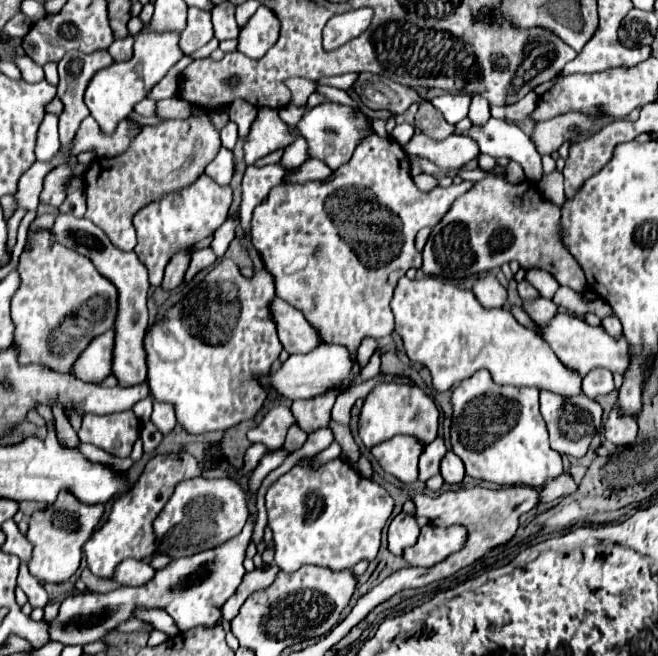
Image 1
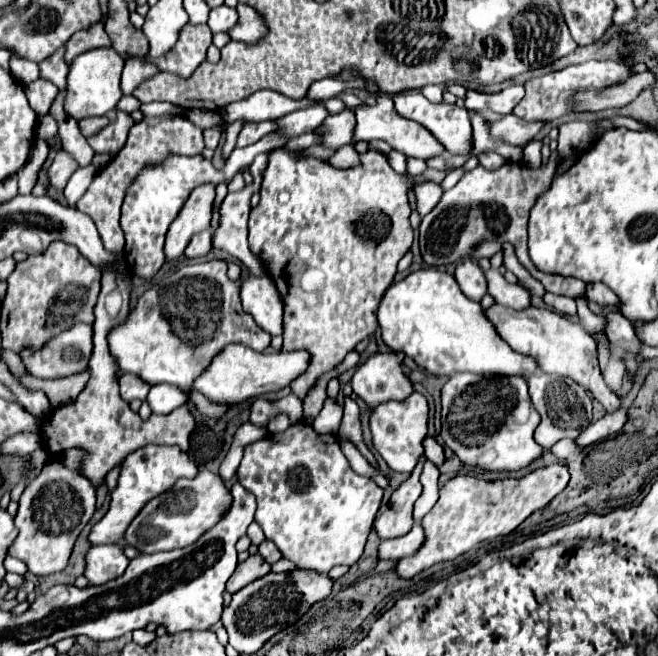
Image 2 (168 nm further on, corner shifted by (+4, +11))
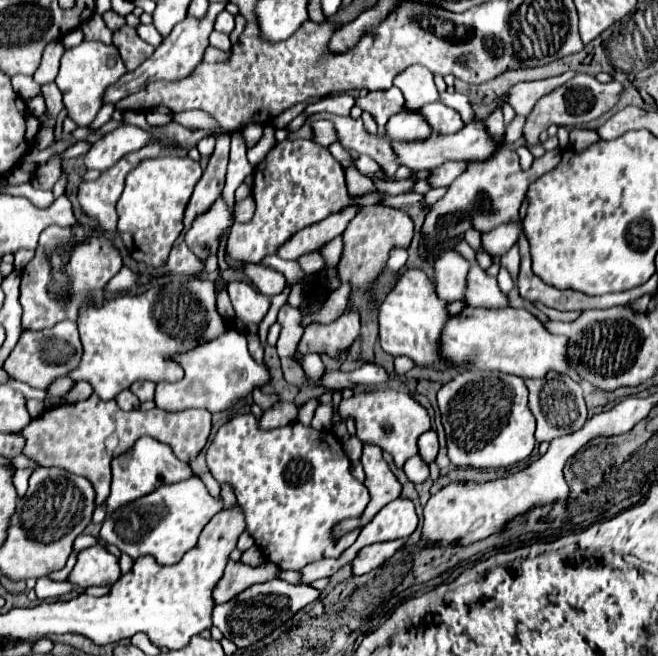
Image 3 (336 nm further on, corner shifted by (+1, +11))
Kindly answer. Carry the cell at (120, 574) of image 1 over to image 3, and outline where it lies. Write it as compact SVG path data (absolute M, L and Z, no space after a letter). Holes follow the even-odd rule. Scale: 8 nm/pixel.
M94 545L82 549L76 555L76 565L68 575L68 583L78 587L92 587L92 585L112 585L120 579L118 559L106 551L106 547Z

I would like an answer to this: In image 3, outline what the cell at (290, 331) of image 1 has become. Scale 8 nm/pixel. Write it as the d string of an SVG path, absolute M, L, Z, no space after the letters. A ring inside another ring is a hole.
M244 281L228 283L226 291L230 295L230 301L238 319L242 319L246 325L262 321L262 317L270 307L270 299L266 295L262 295L250 283L244 283Z

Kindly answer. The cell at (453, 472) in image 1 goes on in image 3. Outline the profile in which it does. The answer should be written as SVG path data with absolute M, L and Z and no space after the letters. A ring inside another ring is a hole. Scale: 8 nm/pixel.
M428 431L428 433L422 433L420 435L420 441L418 441L418 455L426 461L426 463L432 463L438 455L438 437L434 431Z

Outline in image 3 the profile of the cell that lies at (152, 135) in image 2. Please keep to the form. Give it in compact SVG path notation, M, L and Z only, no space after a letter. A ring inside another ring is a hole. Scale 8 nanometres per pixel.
M148 145L148 147L140 149L140 151L134 151L134 153L124 155L114 167L102 171L102 175L100 175L96 181L88 181L88 183L82 183L82 185L80 185L78 201L80 201L80 205L82 205L82 209L84 209L84 213L98 221L98 227L96 227L96 229L102 231L104 237L112 239L112 237L114 237L114 229L116 229L116 221L118 221L118 219L116 219L116 201L118 201L118 197L120 197L120 193L122 193L122 189L124 189L124 179L126 179L128 171L132 171L134 165L138 165L138 163L140 163L142 159L146 159L146 157L160 157L160 155L178 155L178 157L184 157L186 153L188 153L188 151L186 151L186 149L180 149L180 147L172 149L172 147L162 147L162 145Z

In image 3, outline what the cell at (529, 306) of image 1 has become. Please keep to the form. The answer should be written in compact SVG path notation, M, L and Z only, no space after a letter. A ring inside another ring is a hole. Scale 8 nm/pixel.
M472 265L468 271L466 281L466 293L464 293L464 305L466 307L506 307L508 299L498 289L498 283L494 277L488 277L478 265Z

